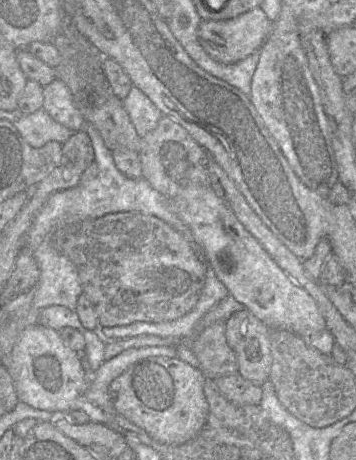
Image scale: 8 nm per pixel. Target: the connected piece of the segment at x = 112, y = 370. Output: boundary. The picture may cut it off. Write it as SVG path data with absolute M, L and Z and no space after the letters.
M174 346L133 347L104 361L92 376L87 375L86 400L103 412L115 412L108 395L110 383L133 363L152 356L176 357L176 349Z

